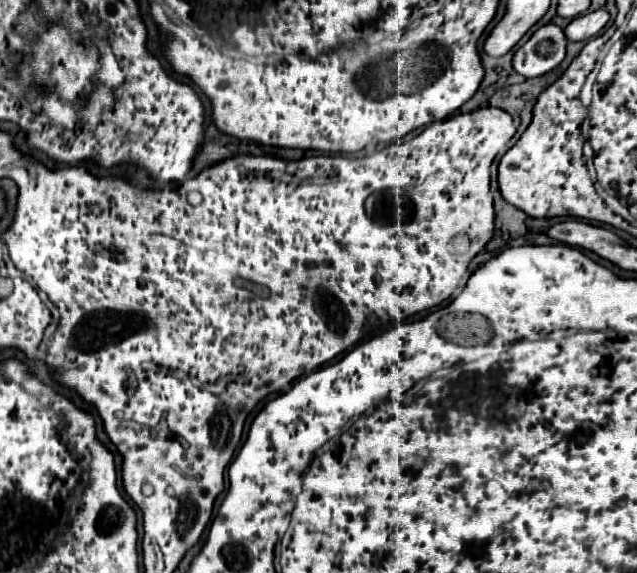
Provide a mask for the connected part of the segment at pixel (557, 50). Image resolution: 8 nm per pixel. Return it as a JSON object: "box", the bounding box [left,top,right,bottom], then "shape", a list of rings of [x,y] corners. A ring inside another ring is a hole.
{"box":[514,23,566,77],"shape":[[[548,23],[540,27],[532,37],[514,53],[514,69],[524,77],[542,77],[556,69],[566,55],[564,31]]]}

